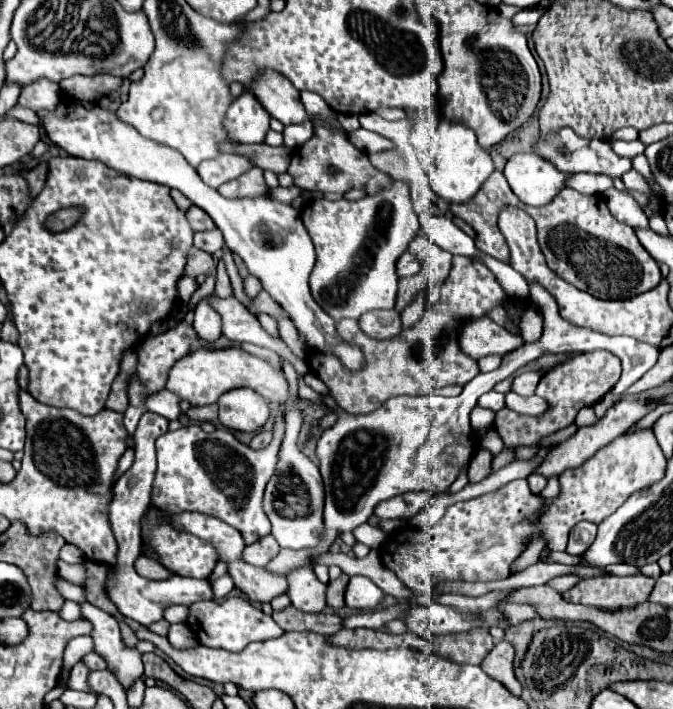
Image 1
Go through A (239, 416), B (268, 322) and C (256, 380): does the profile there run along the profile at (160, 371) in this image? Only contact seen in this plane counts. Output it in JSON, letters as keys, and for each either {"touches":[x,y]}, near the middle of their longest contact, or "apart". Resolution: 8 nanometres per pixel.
{"A":"apart","B":"apart","C":{"touches":[176,361]}}

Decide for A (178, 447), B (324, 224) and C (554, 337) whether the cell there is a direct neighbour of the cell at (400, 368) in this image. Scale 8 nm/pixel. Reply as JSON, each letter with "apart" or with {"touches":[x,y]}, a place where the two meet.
{"A":"apart","B":{"touches":[348,318]},"C":{"touches":[383,403]}}

